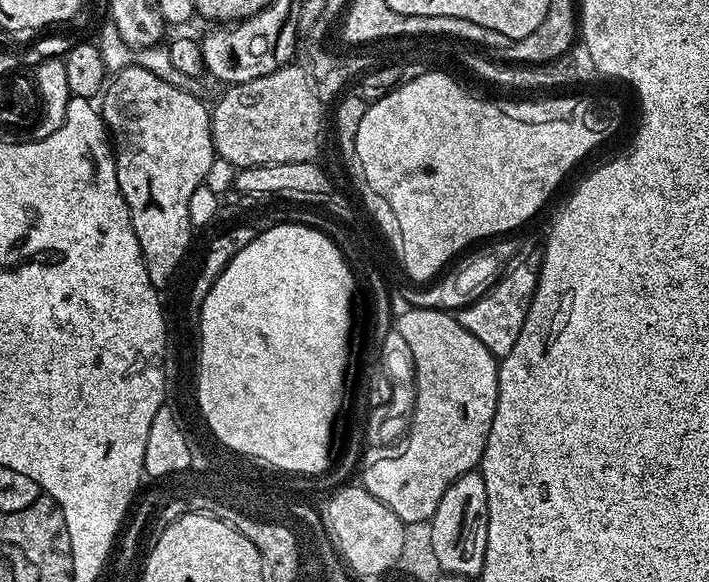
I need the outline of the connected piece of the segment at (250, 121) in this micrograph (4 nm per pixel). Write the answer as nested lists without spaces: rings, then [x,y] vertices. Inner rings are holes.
[[[286,64],[270,74],[262,74],[262,78],[234,84],[223,91],[210,108],[212,144],[217,157],[226,159],[237,170],[319,157],[324,108],[303,67]]]

